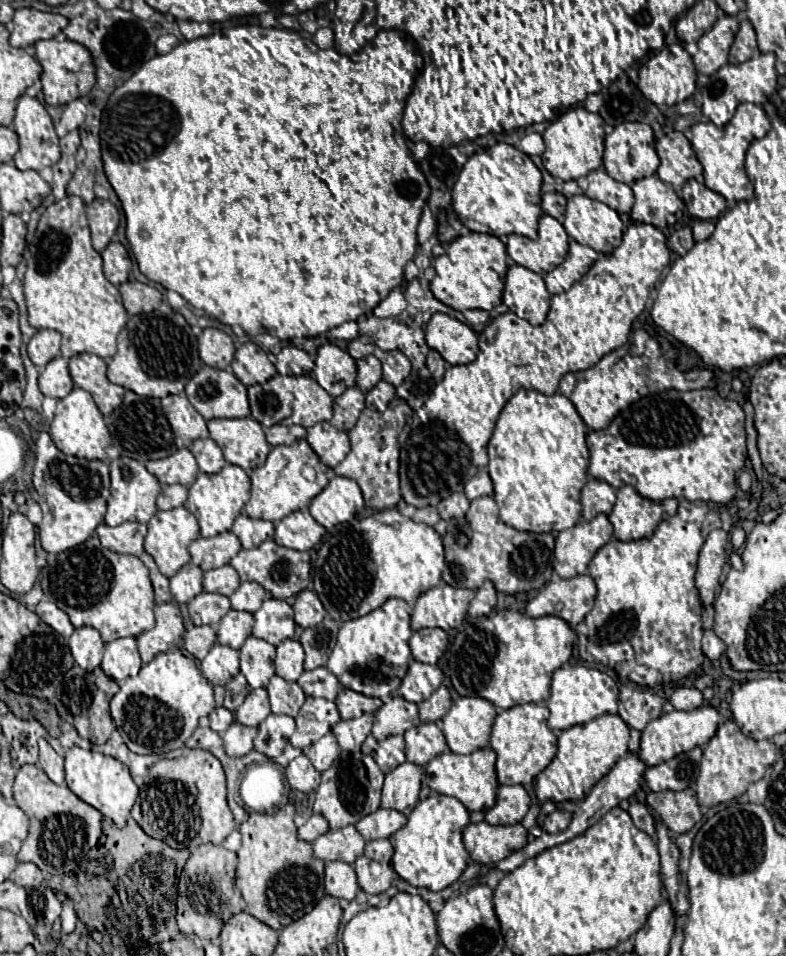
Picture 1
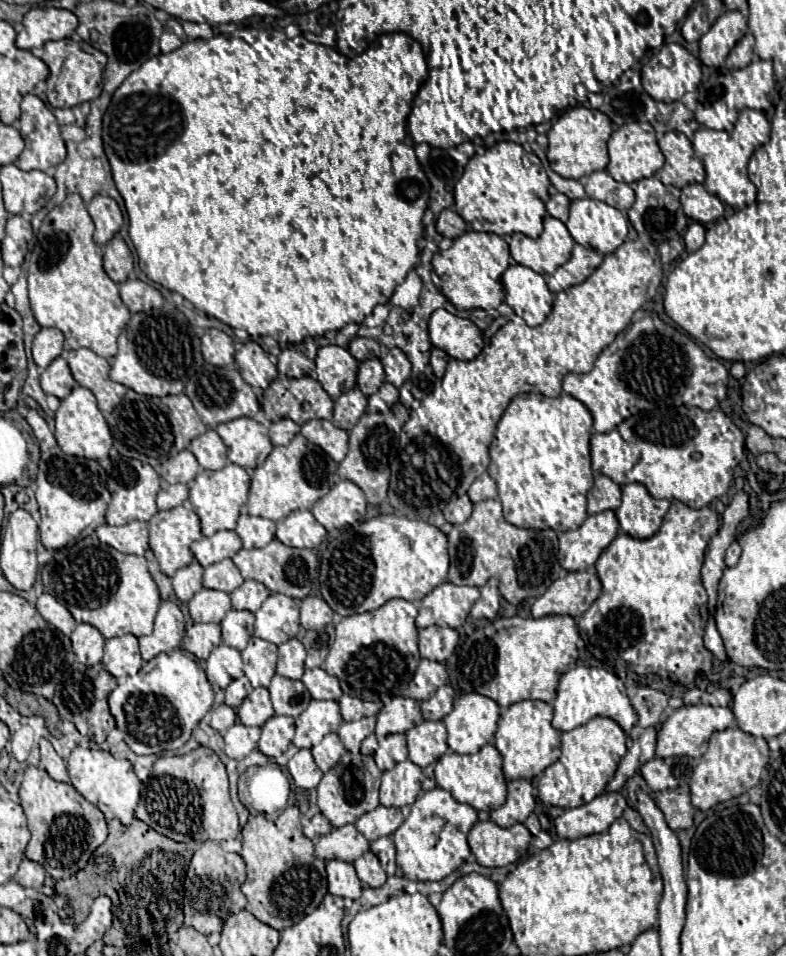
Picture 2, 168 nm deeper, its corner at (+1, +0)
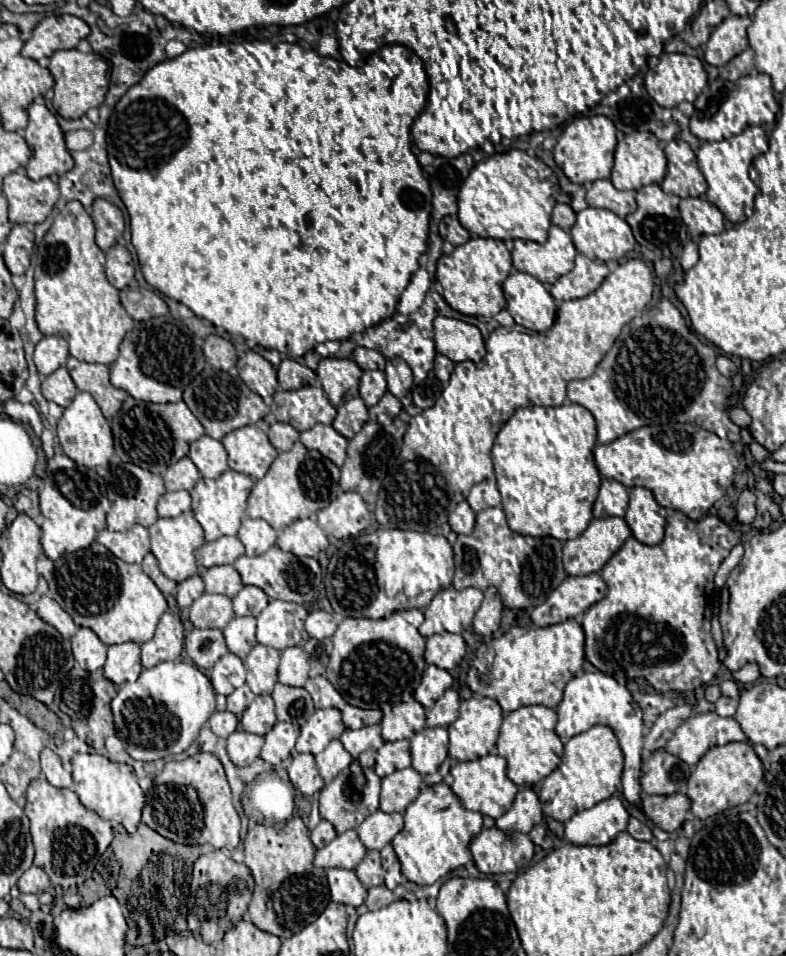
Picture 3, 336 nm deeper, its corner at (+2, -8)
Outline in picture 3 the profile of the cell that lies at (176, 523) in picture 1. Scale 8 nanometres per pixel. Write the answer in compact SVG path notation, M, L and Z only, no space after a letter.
M184 512L176 518L158 518L150 528L150 540L152 540L152 554L158 560L158 566L162 574L174 582L182 582L184 578L190 578L196 574L196 560L194 560L194 550L204 544L204 532L198 520L194 518L192 512Z

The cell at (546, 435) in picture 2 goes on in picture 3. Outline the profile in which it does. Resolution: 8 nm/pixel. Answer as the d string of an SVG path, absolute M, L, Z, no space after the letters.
M562 404L562 406L556 406L556 408L546 408L546 406L526 406L526 408L518 408L512 418L502 426L502 430L498 432L496 436L496 442L494 442L494 448L492 448L492 460L494 460L494 472L496 472L496 480L498 480L498 490L502 494L502 508L504 508L504 514L506 514L506 520L508 520L508 526L510 530L518 532L518 534L524 534L524 536L532 537L546 537L552 536L552 538L558 538L558 540L570 540L570 538L576 538L580 536L590 520L592 520L592 504L598 496L598 488L600 488L600 474L596 470L596 464L594 464L594 444L596 444L596 424L594 424L594 416L580 404Z

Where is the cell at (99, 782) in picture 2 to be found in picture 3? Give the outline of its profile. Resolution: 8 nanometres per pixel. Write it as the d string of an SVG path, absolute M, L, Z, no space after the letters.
M76 754L72 758L72 778L74 792L88 810L96 812L104 820L120 822L130 834L136 832L136 826L140 824L140 812L144 806L144 792L138 786L132 766L110 762L106 756L100 754Z

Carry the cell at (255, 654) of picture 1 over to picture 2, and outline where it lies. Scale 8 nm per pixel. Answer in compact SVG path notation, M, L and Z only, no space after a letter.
M253 636L249 640L249 646L241 652L243 654L243 672L249 678L253 688L259 686L269 686L273 674L275 674L275 664L277 664L277 646Z

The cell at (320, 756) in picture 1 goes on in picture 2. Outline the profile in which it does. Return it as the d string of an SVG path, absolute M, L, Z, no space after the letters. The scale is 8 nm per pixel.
M331 732L331 734L327 734L317 746L313 746L311 752L313 752L315 764L317 764L323 772L327 772L331 766L335 766L335 764L339 762L339 758L341 758L347 750L345 750L343 742L339 740L339 736Z

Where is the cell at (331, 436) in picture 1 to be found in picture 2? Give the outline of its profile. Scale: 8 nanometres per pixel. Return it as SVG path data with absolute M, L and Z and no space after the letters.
M309 420L301 426L301 434L321 446L335 462L341 462L347 454L347 432L329 420Z

